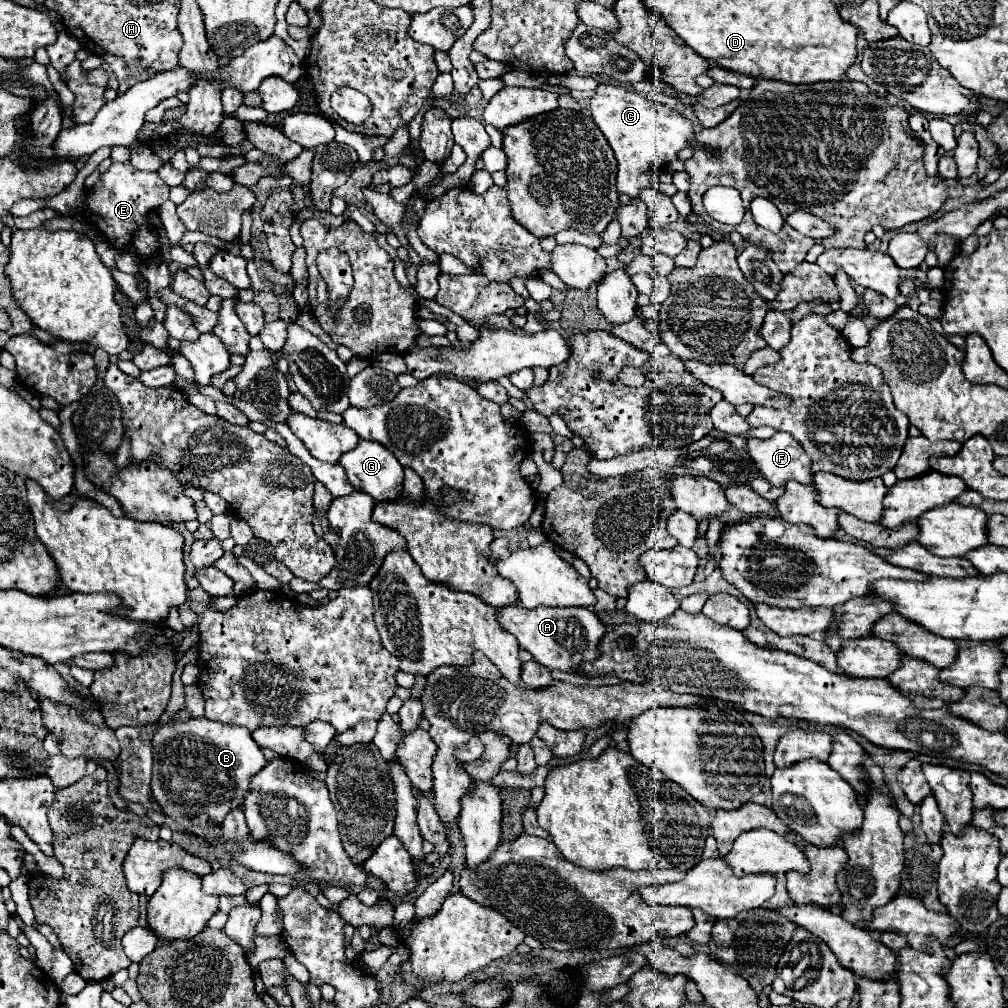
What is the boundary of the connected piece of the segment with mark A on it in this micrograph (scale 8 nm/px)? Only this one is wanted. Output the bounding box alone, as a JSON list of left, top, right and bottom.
[498,603,606,671]

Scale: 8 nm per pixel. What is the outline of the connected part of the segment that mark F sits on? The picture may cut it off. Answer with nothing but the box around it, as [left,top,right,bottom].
[748,433,812,487]

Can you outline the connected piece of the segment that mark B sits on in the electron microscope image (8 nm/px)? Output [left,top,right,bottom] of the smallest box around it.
[152,717,266,837]

